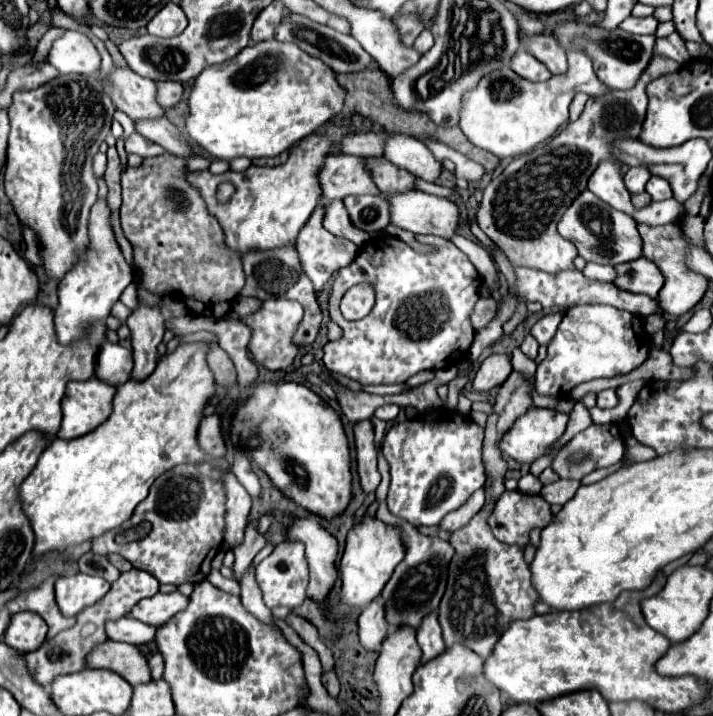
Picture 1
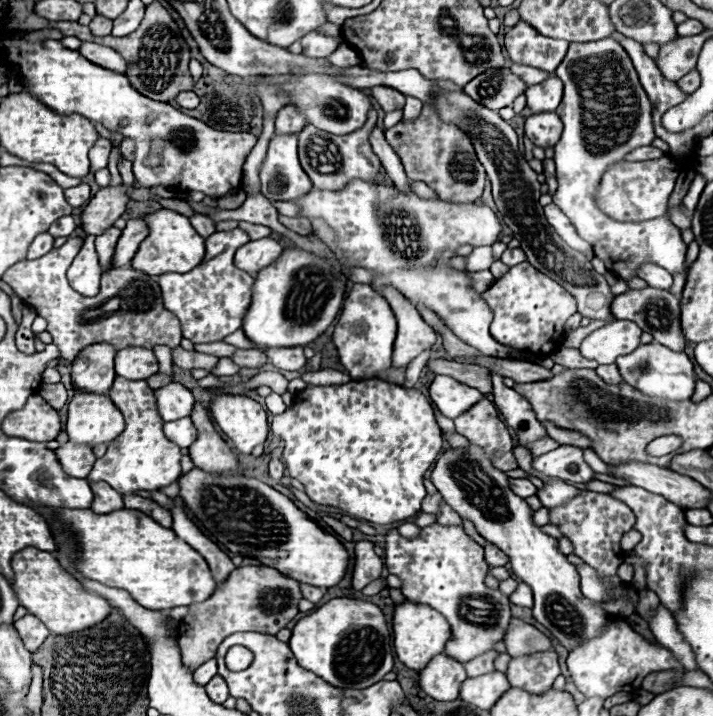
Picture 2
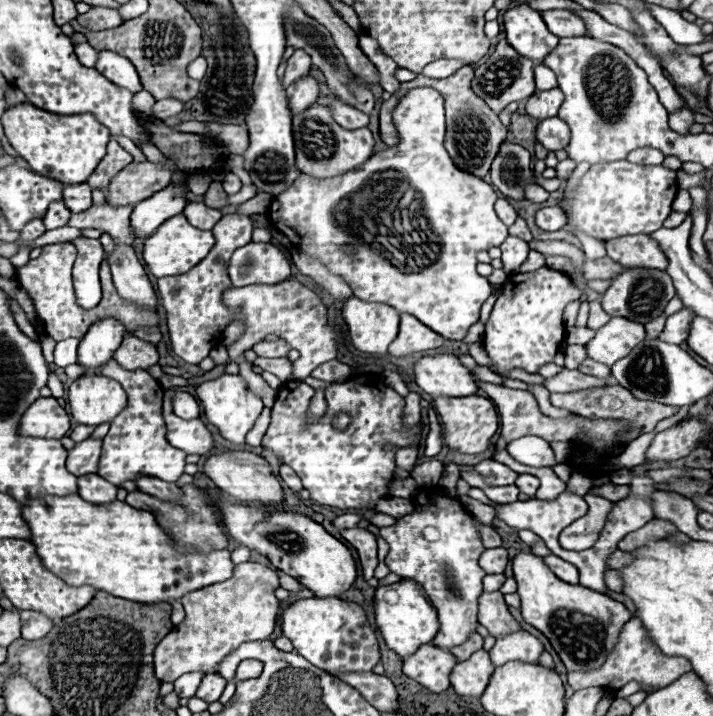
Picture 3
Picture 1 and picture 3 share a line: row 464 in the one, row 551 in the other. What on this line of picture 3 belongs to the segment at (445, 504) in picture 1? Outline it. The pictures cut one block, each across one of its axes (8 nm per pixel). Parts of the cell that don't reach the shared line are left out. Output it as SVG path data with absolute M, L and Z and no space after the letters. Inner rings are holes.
M440 486L420 488L412 502L414 510L410 514L398 518L392 526L380 528L380 536L390 544L386 564L390 572L424 586L440 618L440 630L432 644L452 648L462 644L478 624L478 596L482 594L482 578L486 576L478 566L478 558L486 550L480 540L480 522L464 510L460 500L450 498Z

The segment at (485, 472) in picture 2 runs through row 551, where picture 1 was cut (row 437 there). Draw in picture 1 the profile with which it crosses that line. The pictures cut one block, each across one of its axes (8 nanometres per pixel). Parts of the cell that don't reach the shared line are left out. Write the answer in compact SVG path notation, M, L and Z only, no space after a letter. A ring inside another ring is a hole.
M532 406L502 436L498 448L502 454L518 462L534 462L554 440L564 434L566 424L566 414Z

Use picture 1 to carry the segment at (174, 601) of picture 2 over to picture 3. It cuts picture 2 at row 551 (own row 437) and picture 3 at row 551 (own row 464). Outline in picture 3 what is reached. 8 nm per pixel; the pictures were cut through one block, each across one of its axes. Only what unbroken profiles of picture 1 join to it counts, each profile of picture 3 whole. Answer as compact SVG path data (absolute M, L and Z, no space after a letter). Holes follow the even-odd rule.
M78 494L44 496L24 502L22 516L30 526L30 542L36 546L36 552L44 566L72 586L86 584L96 590L134 602L170 602L204 586L224 582L234 572L234 562L230 560L228 550L216 550L212 554L186 554L184 558L180 558L180 552L174 548L172 540L164 536L150 512L136 510L120 500L92 504L84 502Z

